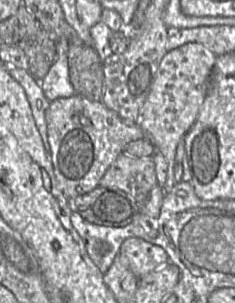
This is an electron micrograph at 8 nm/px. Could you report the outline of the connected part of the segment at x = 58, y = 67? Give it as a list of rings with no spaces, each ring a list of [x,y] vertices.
[[[61,39],[57,41],[56,48],[56,60],[45,77],[40,80],[42,90],[50,102],[58,98],[67,98],[76,94],[69,79],[66,40]]]

